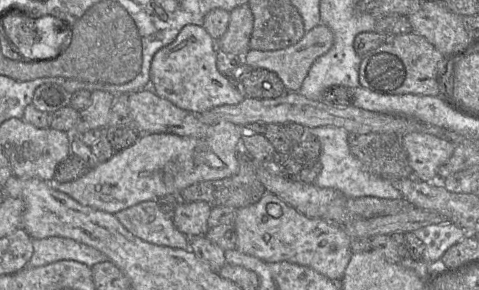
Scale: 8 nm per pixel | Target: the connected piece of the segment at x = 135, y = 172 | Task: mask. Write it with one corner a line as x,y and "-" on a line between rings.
220,122
209,126
206,137
197,139
170,133
143,134
136,143
115,154
108,160
89,169
82,177
67,183
50,181
56,190
69,195
83,206
115,214
145,201
179,197
179,193
192,184
220,180
233,176
239,169
242,127
231,122

